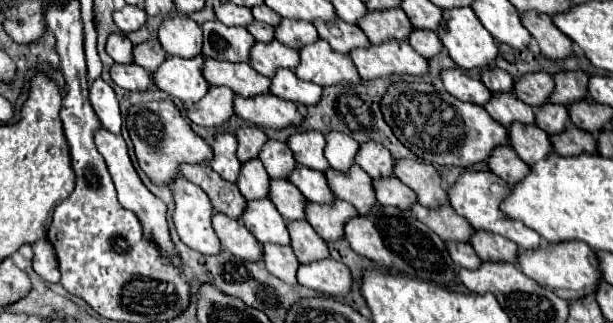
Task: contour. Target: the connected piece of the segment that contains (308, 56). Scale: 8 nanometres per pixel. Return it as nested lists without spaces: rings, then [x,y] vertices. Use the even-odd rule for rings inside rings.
[[[317,40],[313,44],[307,44],[299,50],[299,64],[295,68],[295,74],[301,80],[315,82],[319,86],[331,86],[335,82],[359,82],[359,74],[349,60],[349,56],[339,54],[331,50],[329,42]]]

